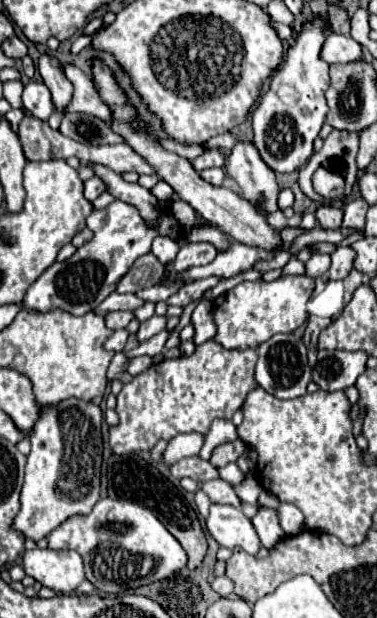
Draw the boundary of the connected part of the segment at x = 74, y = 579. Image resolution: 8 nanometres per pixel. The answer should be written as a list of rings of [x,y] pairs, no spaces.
[[[32,549],[24,551],[24,571],[56,593],[72,593],[86,581],[84,563],[76,551]]]

